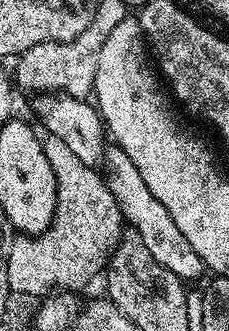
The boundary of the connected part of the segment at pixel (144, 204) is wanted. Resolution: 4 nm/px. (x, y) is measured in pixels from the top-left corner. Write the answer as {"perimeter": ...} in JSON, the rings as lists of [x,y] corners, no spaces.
{"perimeter":[[[107,148],[104,158],[104,176],[106,186],[110,188],[120,207],[123,222],[134,229],[136,235],[140,235],[144,247],[148,247],[152,259],[156,259],[160,267],[168,267],[168,271],[172,271],[172,275],[176,275],[183,283],[191,283],[190,281],[196,280],[201,273],[207,272],[200,255],[192,251],[192,243],[188,243],[188,239],[180,235],[180,227],[176,227],[176,222],[173,221],[172,215],[168,215],[164,203],[160,203],[160,199],[152,195],[152,190],[148,188],[148,183],[144,183],[140,171],[136,171],[136,163],[132,163],[132,159],[128,159],[128,155],[124,155],[122,149]]]}

